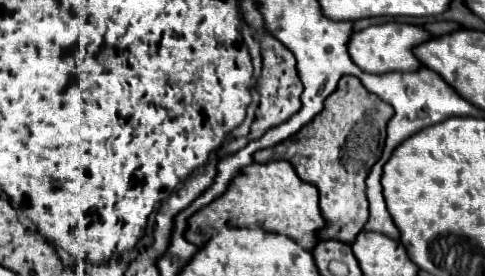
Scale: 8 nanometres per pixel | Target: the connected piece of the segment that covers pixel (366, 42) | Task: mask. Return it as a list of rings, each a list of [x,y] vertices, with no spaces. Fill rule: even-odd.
[[[384,23],[384,25],[374,25],[364,31],[356,31],[350,35],[348,51],[354,63],[366,71],[366,73],[390,73],[390,71],[416,71],[420,67],[420,61],[414,57],[412,47],[428,41],[430,35],[408,23]]]

